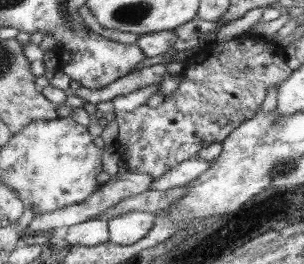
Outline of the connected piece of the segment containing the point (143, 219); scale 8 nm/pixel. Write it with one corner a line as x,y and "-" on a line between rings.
130,211
115,218
109,218
109,241
118,246
132,246
151,231
155,216
151,213

